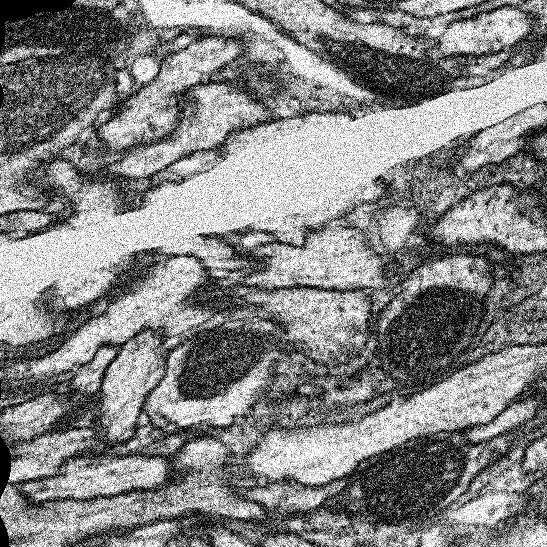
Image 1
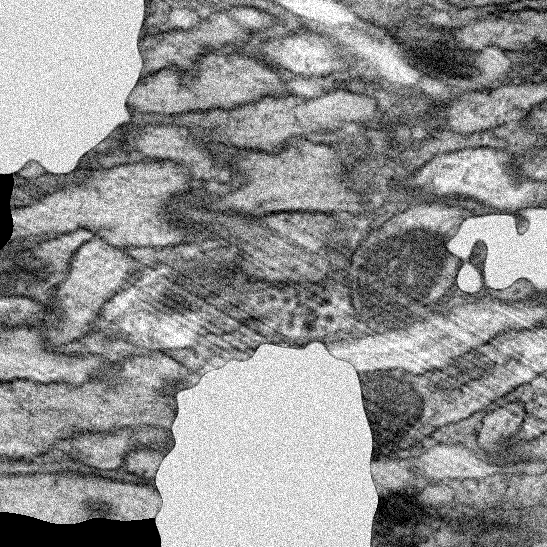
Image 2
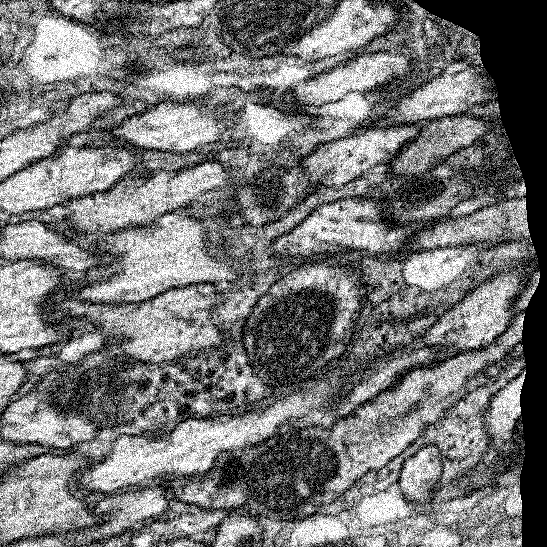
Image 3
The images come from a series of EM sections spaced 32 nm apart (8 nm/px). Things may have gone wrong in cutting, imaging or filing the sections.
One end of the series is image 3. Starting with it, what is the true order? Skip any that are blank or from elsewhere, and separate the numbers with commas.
3, 2, 1

